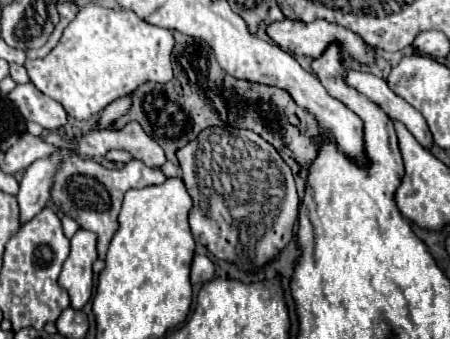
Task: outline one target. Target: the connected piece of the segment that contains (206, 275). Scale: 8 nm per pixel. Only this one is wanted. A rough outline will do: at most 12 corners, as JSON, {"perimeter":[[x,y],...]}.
{"perimeter":[[206,255],[192,261],[190,281],[206,283],[214,277],[214,263]]}

